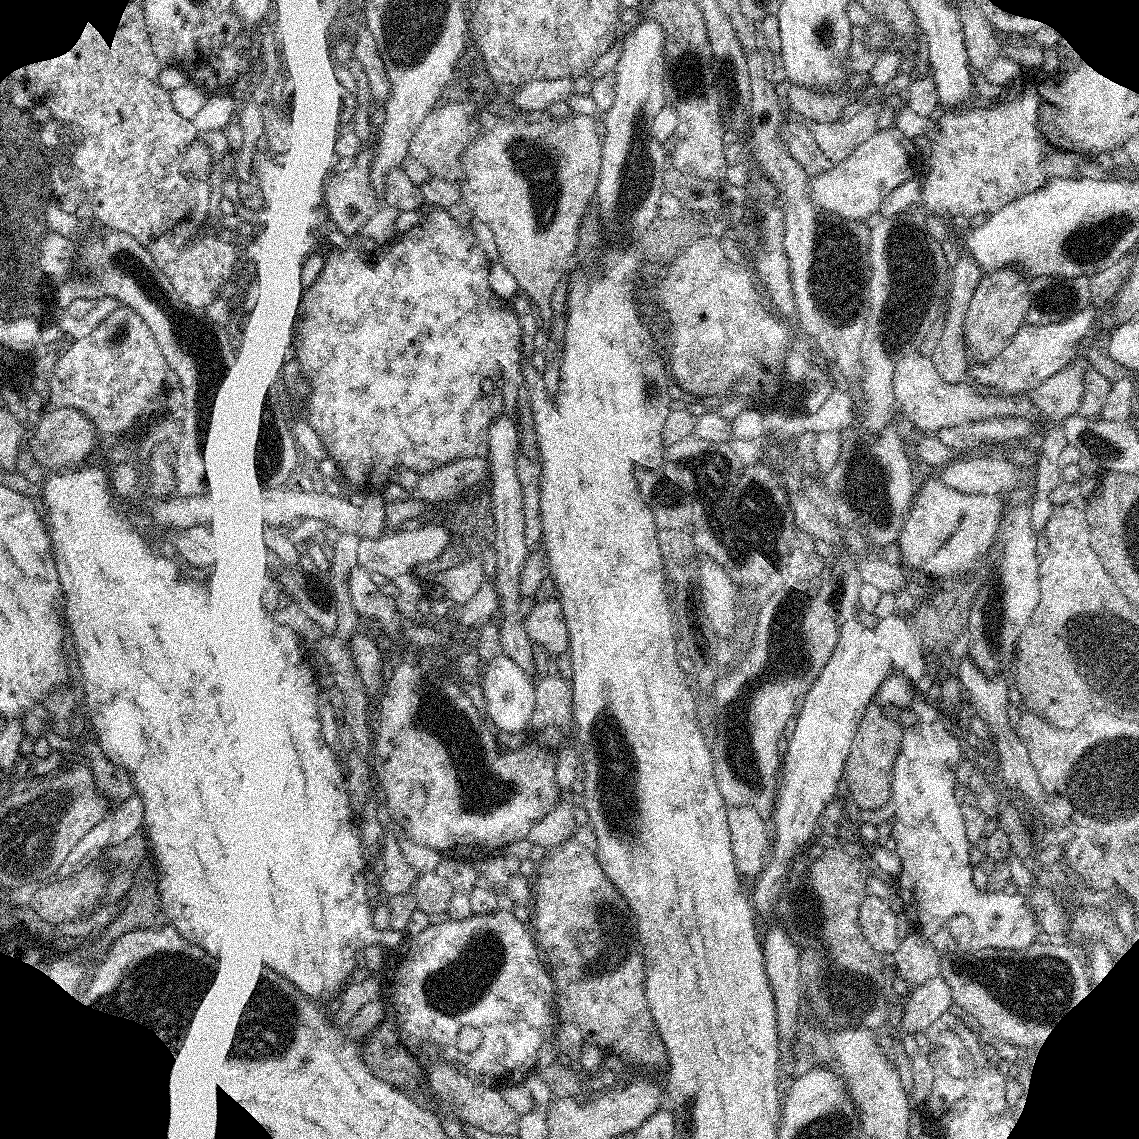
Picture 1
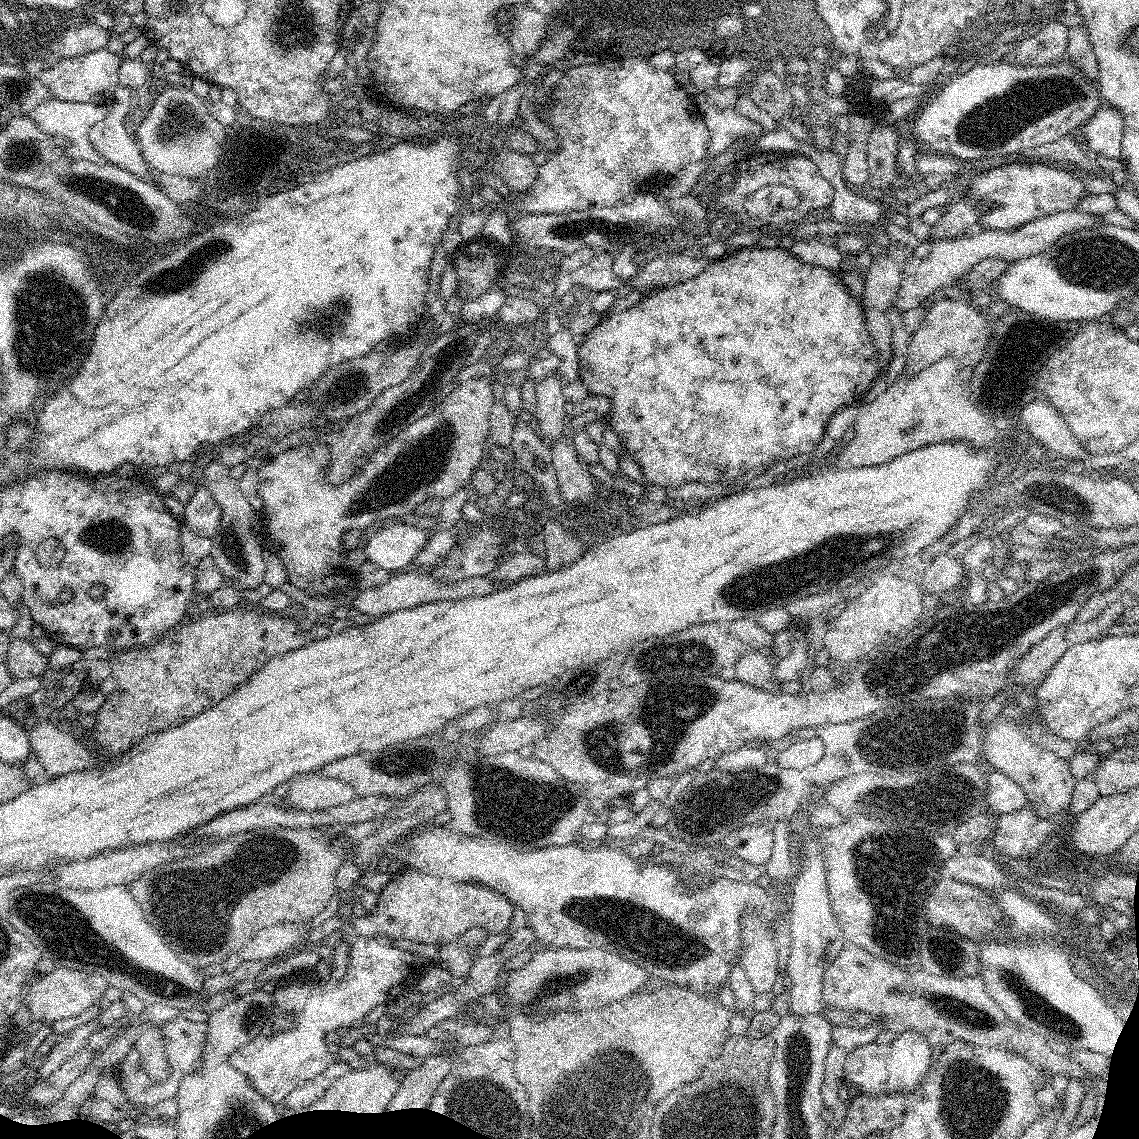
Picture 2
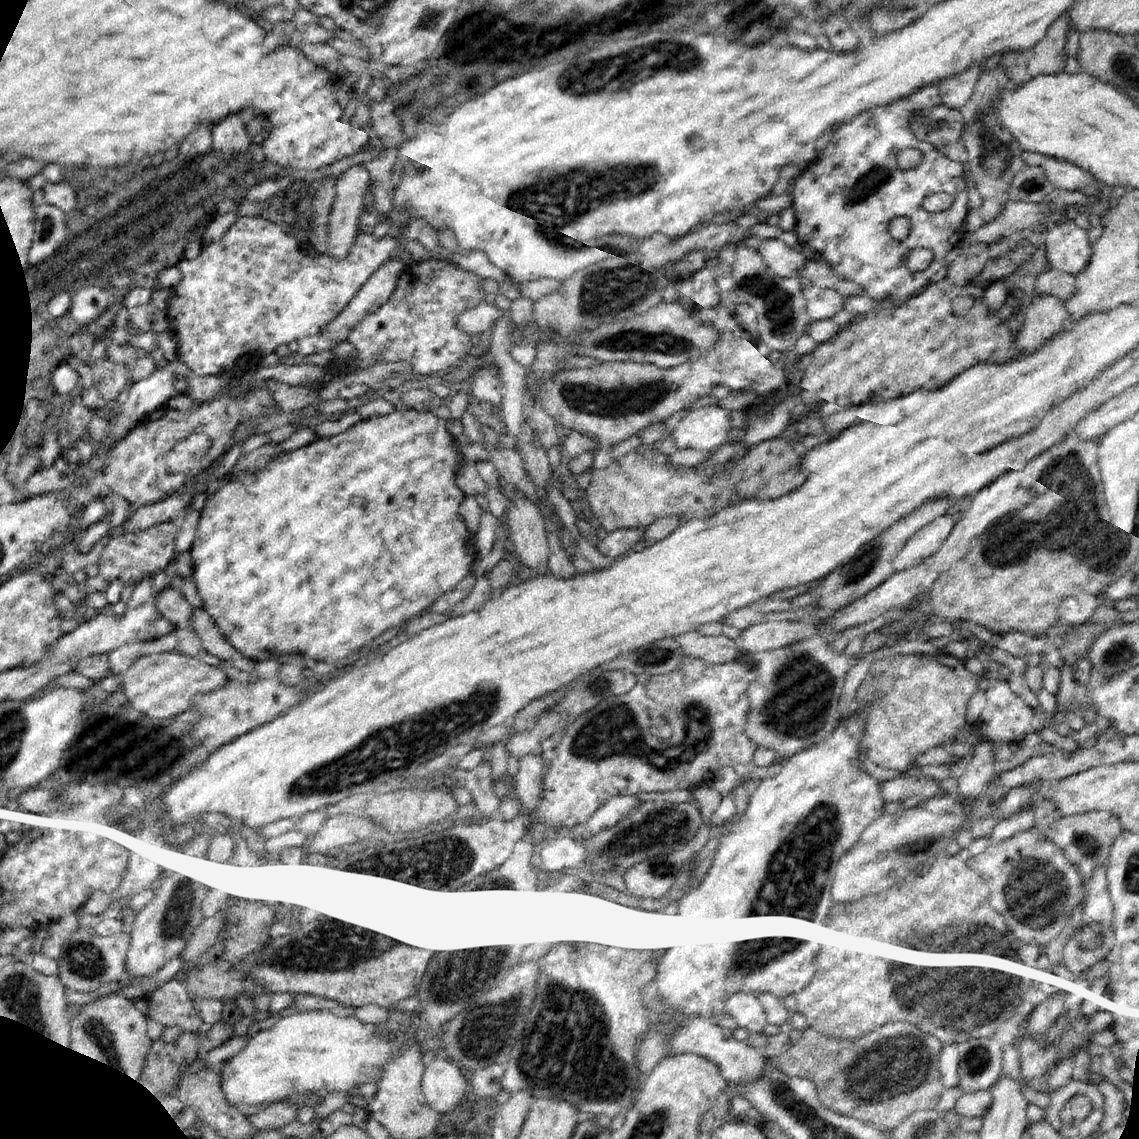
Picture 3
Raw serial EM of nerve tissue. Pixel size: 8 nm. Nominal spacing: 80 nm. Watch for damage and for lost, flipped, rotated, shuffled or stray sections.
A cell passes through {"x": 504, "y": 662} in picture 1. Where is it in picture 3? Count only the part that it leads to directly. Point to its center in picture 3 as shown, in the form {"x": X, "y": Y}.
{"x": 705, "y": 428}

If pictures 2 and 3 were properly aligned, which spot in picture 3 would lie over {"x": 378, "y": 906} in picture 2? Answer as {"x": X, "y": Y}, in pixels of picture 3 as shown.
{"x": 960, "y": 666}

